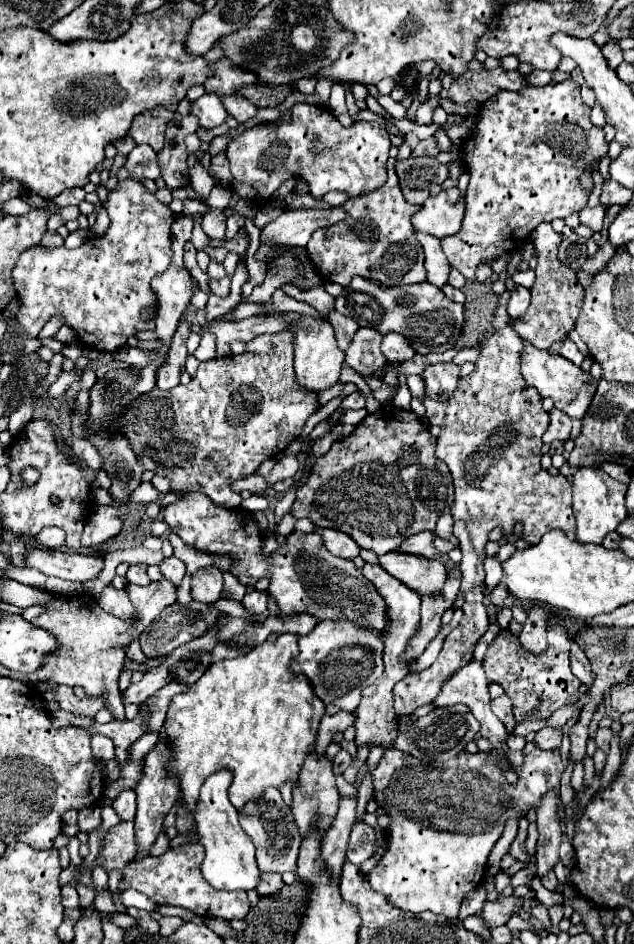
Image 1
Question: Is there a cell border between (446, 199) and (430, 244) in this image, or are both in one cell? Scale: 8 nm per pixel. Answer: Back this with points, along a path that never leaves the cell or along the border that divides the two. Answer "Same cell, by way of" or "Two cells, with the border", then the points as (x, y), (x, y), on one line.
Two cells, with the border (414, 231), (421, 231), (425, 234), (436, 236), (440, 239)

